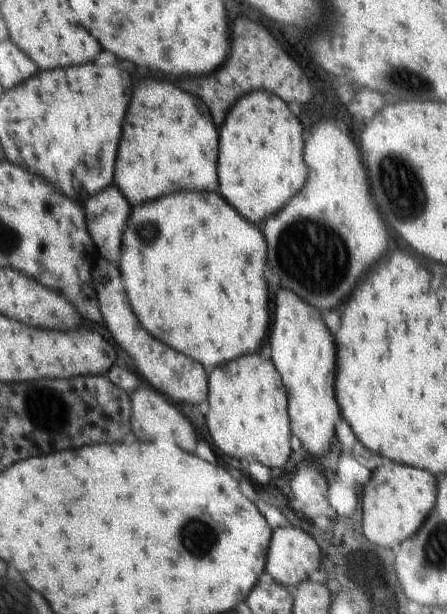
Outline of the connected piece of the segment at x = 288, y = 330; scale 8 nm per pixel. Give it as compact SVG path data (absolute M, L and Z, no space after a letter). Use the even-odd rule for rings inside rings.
M281 289L275 301L275 324L271 333L271 361L287 391L290 430L317 461L329 451L335 437L335 425L342 415L335 399L336 351L333 335L313 305L305 303L293 291Z

